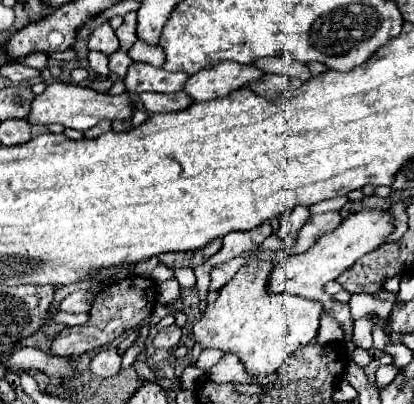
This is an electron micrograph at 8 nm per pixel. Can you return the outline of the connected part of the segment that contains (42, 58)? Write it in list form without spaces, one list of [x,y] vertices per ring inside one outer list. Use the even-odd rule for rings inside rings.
[[[33,54],[33,56],[25,56],[25,60],[19,60],[21,64],[25,66],[31,66],[31,68],[37,68],[37,70],[47,70],[49,68],[49,60],[47,60],[47,54]]]

